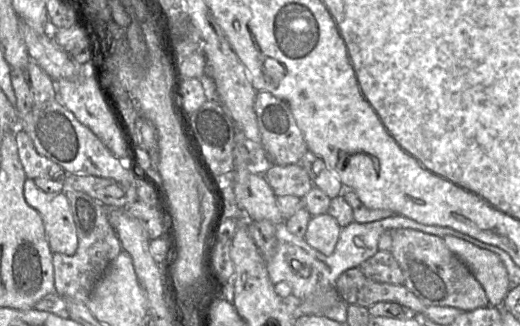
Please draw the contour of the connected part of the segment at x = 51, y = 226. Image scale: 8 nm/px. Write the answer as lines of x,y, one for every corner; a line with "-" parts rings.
26,178
24,197
28,205
42,217
47,241
52,253
72,255
78,246
77,230
65,192
50,194

